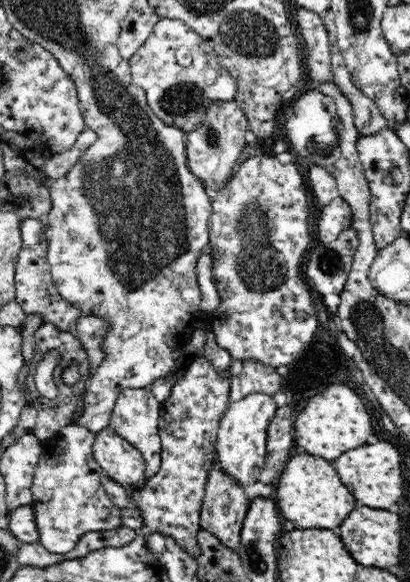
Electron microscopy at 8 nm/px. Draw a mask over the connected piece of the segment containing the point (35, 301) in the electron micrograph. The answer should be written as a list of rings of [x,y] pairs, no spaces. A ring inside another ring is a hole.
[[[42,240],[39,244],[23,247],[16,263],[16,297],[18,305],[24,313],[38,313],[43,323],[51,323],[58,331],[73,331],[77,319],[80,317],[78,309],[71,303],[63,301],[54,280],[51,278],[51,267],[47,260],[48,242]]]

